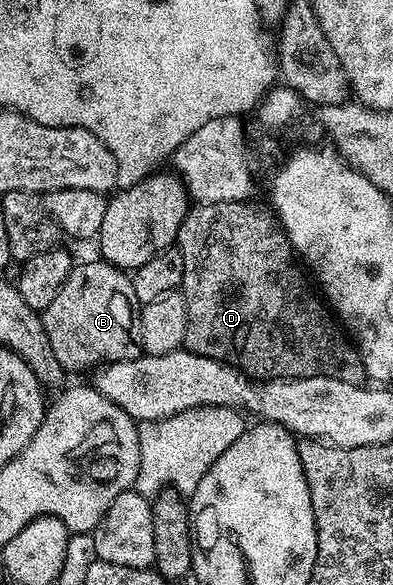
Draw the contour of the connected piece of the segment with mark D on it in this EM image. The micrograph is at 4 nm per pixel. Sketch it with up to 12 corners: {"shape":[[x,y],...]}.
{"shape":[[198,204],[185,349],[255,380],[366,369],[269,209]]}

